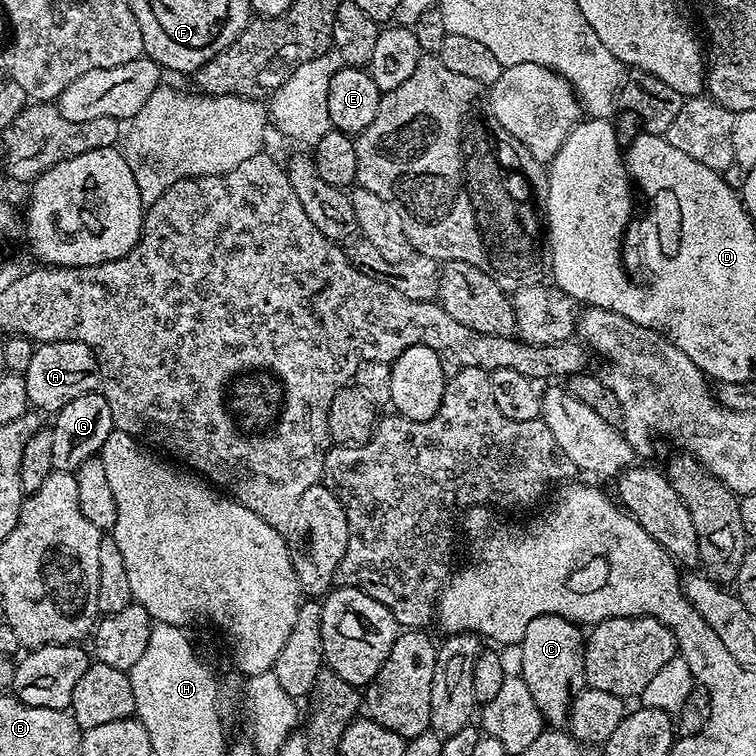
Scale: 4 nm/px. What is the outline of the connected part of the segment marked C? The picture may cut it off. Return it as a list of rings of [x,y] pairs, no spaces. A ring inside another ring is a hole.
[[[539,616],[526,626],[526,634],[520,639],[522,648],[522,670],[526,686],[530,686],[530,694],[534,696],[534,702],[538,702],[538,710],[544,715],[545,725],[560,730],[568,723],[568,716],[572,713],[572,701],[576,695],[584,691],[584,645],[585,633],[581,625],[572,623],[571,620],[561,616]]]

